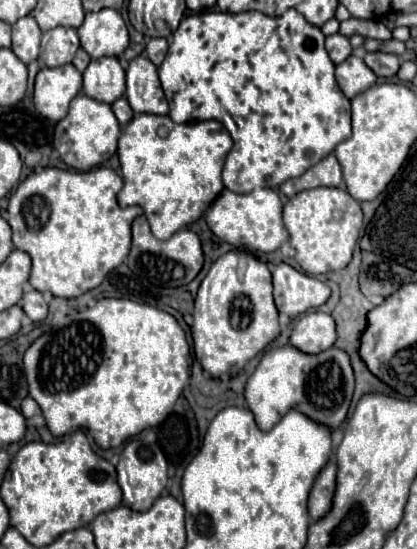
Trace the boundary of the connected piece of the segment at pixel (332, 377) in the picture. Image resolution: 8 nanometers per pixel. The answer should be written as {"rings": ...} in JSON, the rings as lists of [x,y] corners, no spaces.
{"rings":[[[285,345],[279,349],[269,349],[263,355],[245,385],[245,401],[261,431],[269,431],[291,409],[297,409],[311,421],[335,431],[347,417],[353,387],[353,369],[345,351],[331,347],[321,355],[305,355],[291,345]]]}

